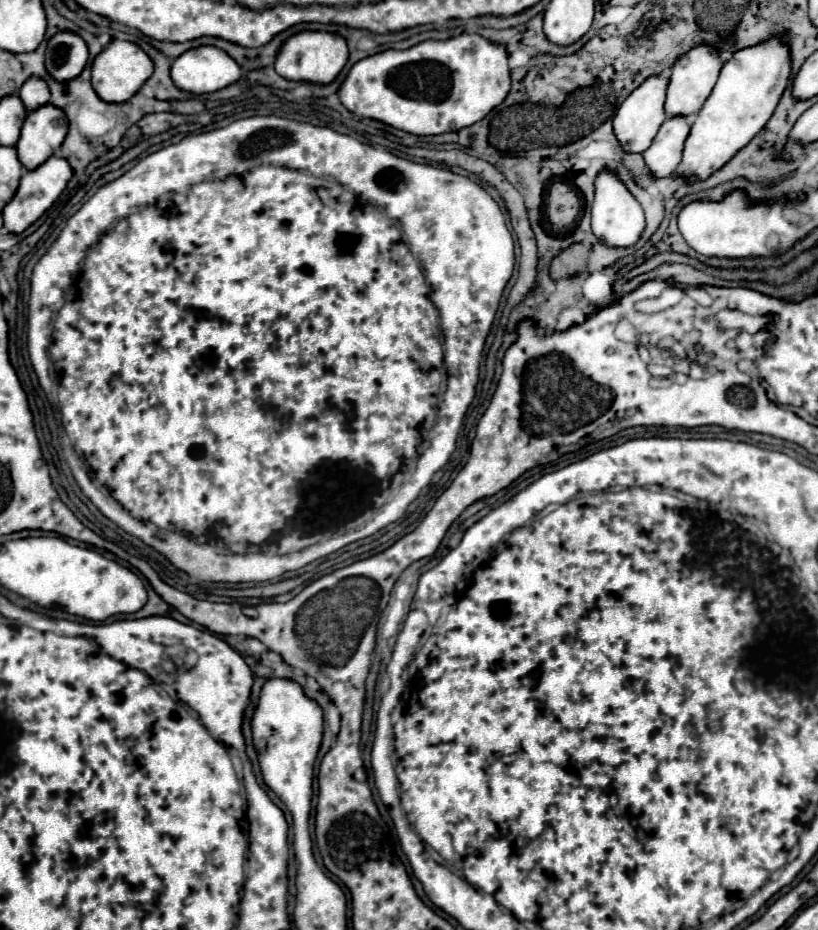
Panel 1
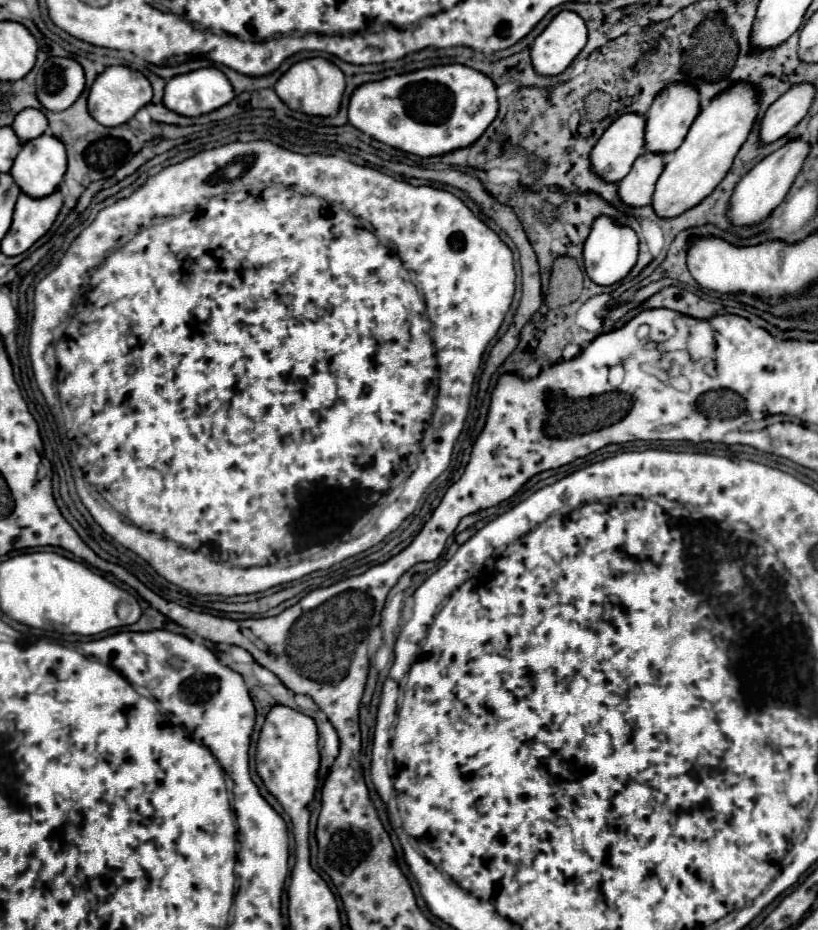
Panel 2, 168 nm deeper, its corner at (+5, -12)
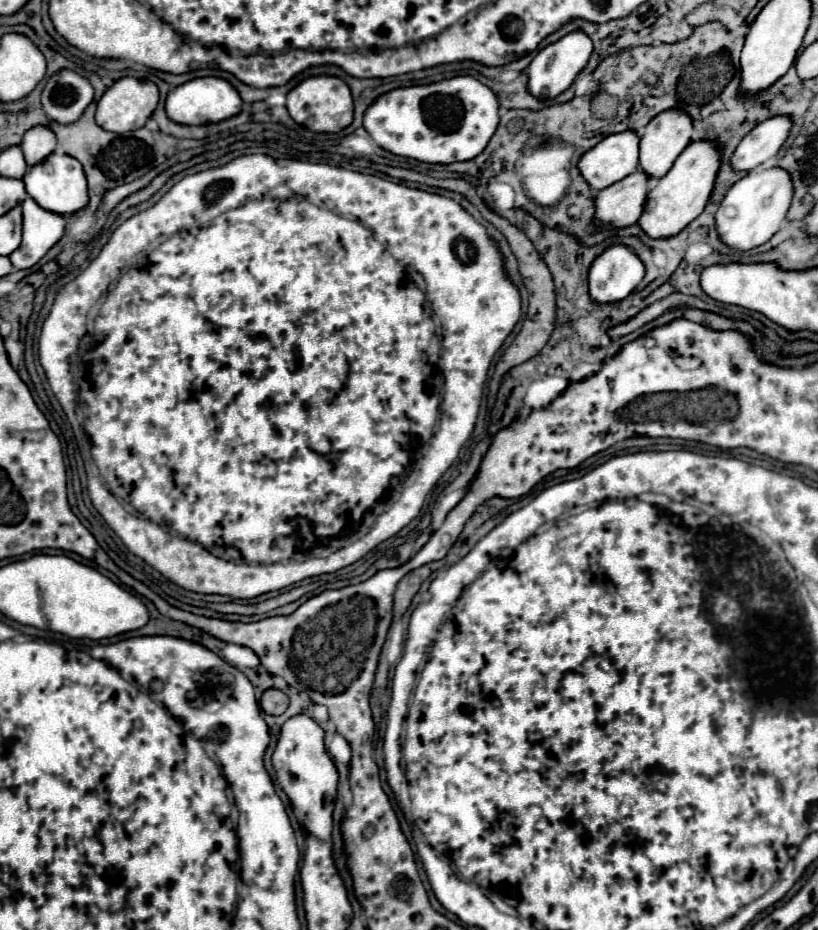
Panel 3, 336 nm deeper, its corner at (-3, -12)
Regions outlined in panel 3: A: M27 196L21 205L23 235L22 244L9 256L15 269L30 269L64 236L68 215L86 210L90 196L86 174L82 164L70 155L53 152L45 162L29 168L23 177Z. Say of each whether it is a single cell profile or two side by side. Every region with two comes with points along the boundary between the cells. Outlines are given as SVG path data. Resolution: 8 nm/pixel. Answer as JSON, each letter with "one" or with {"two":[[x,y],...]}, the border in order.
{"A":{"two":[[27,196],[31,196],[43,208],[65,217]]}}

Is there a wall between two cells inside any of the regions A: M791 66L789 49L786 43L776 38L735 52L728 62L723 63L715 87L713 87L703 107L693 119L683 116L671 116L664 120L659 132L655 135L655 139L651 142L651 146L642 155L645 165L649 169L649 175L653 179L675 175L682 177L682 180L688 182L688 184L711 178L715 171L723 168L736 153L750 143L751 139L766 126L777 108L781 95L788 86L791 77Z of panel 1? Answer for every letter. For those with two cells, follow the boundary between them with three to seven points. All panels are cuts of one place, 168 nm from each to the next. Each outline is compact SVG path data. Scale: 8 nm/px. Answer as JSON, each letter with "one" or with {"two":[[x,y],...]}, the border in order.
{"A":{"two":[[692,119],[689,133],[683,143],[680,161],[674,170],[674,174]]}}

